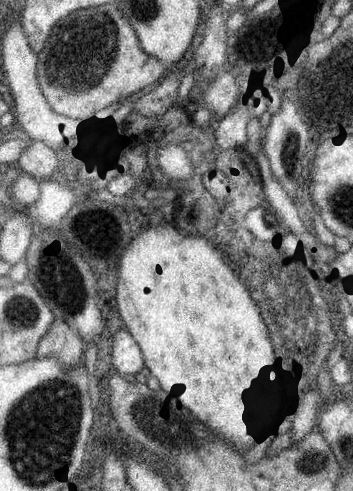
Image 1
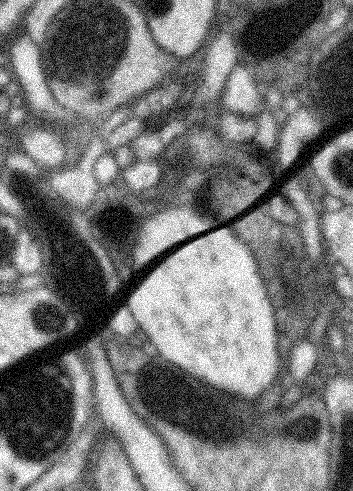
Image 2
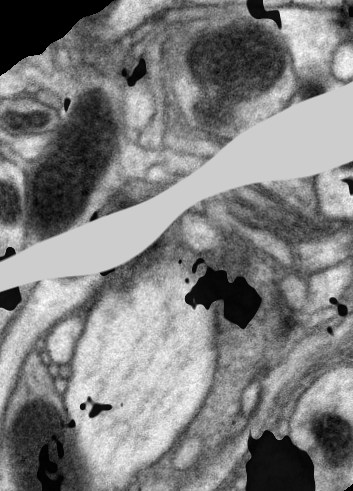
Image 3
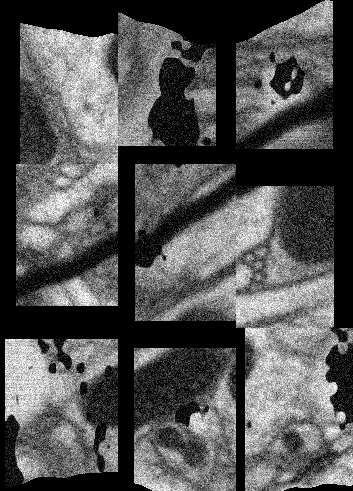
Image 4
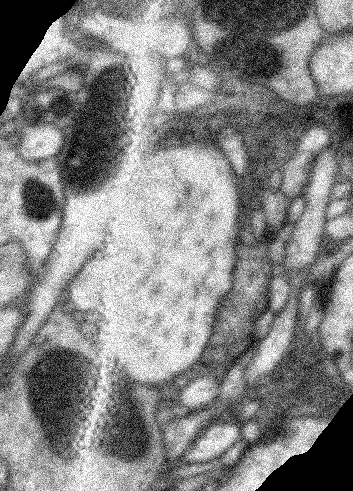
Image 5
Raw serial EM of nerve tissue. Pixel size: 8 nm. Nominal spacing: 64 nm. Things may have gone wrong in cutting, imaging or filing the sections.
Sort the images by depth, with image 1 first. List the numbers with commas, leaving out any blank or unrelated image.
1, 2, 3, 4, 5

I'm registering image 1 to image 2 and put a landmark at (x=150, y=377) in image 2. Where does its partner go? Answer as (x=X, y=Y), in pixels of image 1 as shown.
(x=152, y=410)

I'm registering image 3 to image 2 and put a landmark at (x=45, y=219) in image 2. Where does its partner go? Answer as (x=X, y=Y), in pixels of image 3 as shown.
(x=80, y=148)

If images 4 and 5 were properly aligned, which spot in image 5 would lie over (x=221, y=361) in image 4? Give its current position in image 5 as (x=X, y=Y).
(x=66, y=196)

